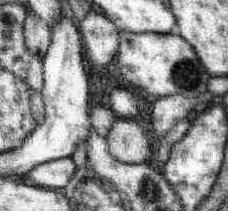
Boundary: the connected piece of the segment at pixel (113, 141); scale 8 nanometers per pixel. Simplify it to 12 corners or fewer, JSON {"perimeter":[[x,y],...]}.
{"perimeter":[[118,118],[107,137],[109,153],[145,164],[149,137],[139,119]]}

